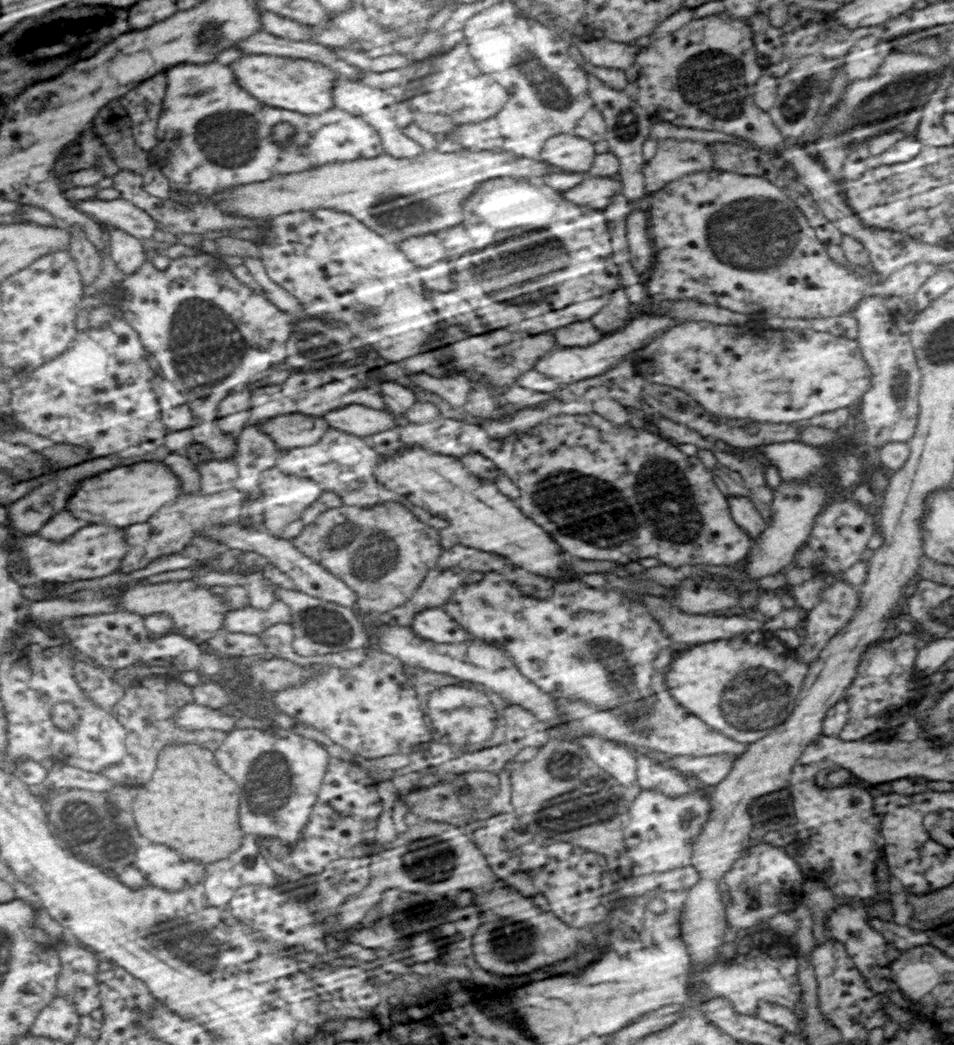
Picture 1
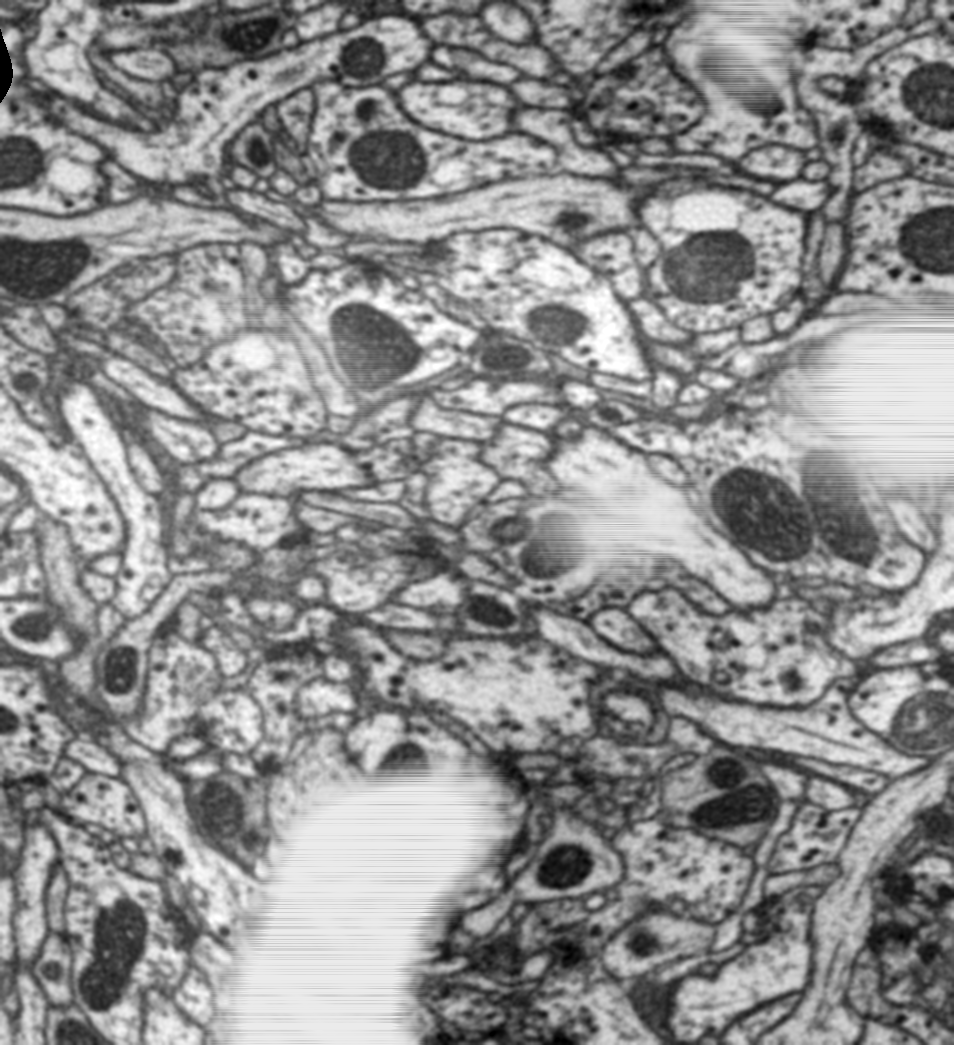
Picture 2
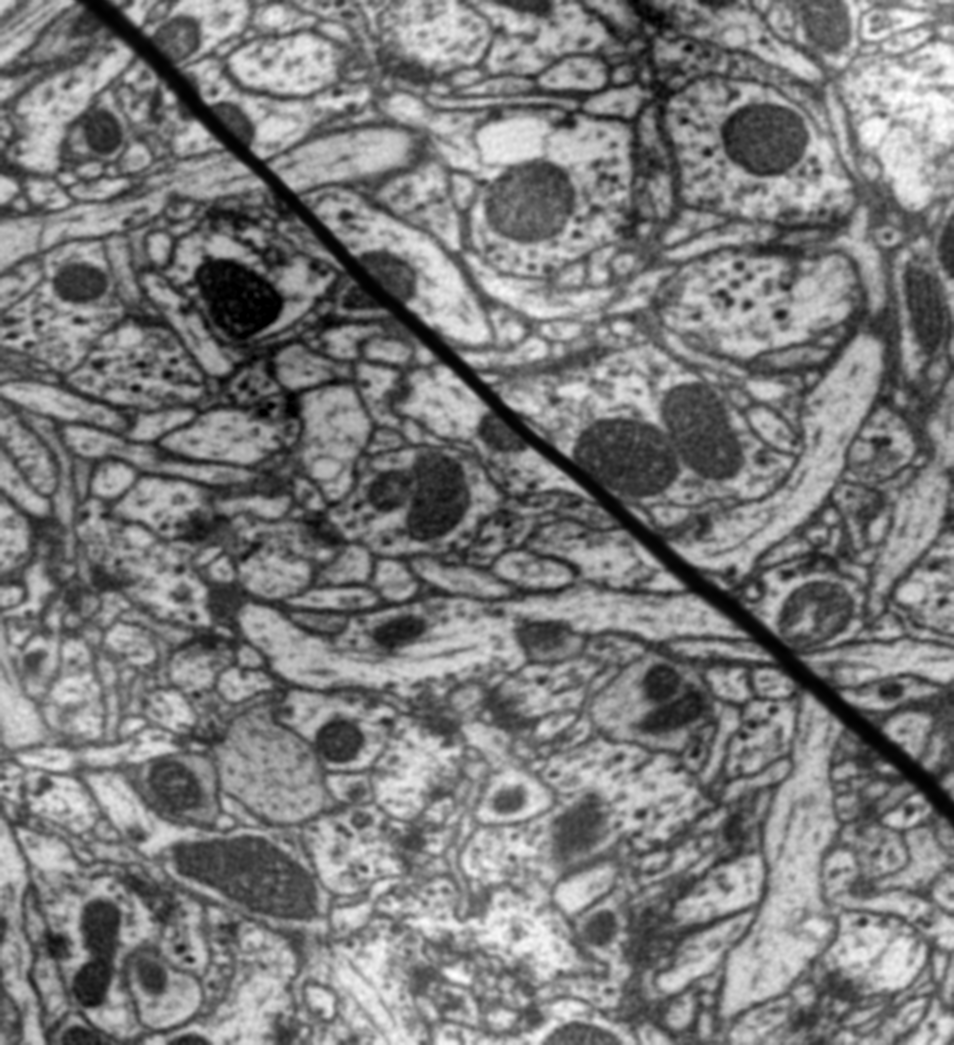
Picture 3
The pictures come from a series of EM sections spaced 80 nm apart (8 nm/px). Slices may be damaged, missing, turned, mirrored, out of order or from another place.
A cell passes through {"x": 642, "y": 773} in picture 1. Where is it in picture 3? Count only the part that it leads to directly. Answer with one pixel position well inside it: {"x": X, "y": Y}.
{"x": 772, "y": 684}

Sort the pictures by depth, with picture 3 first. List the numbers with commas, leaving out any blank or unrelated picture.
3, 2, 1

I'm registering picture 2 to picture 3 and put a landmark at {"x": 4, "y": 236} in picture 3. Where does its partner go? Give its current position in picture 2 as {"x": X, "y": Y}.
{"x": 155, "y": 217}

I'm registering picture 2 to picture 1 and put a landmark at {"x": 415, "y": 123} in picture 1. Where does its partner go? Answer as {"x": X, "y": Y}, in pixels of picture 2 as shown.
{"x": 596, "y": 135}

